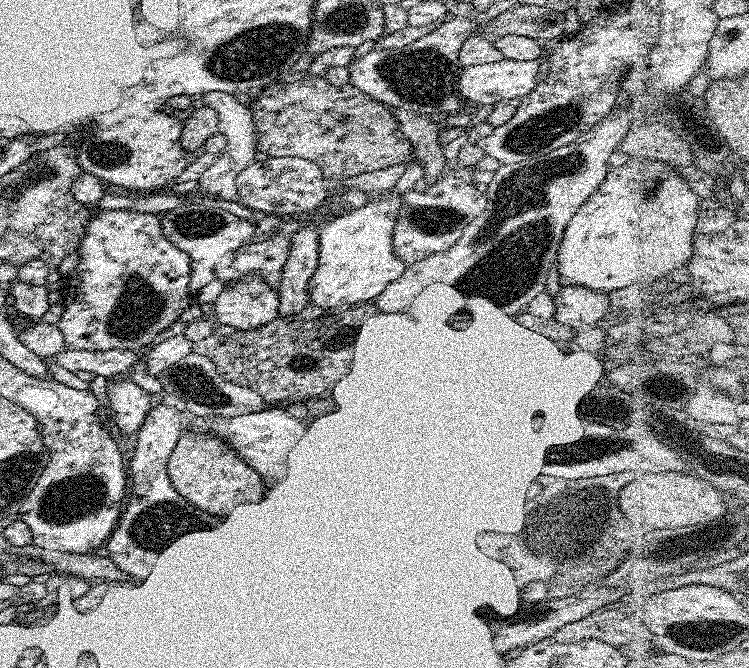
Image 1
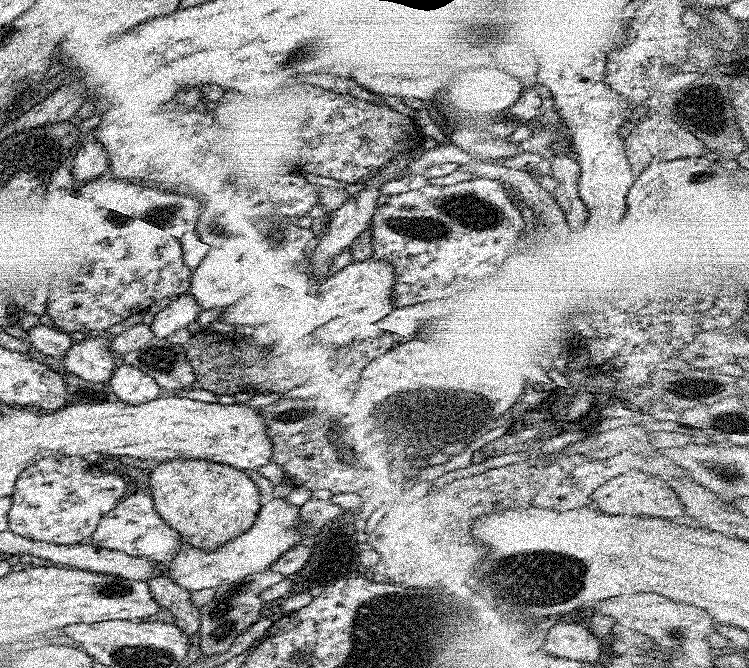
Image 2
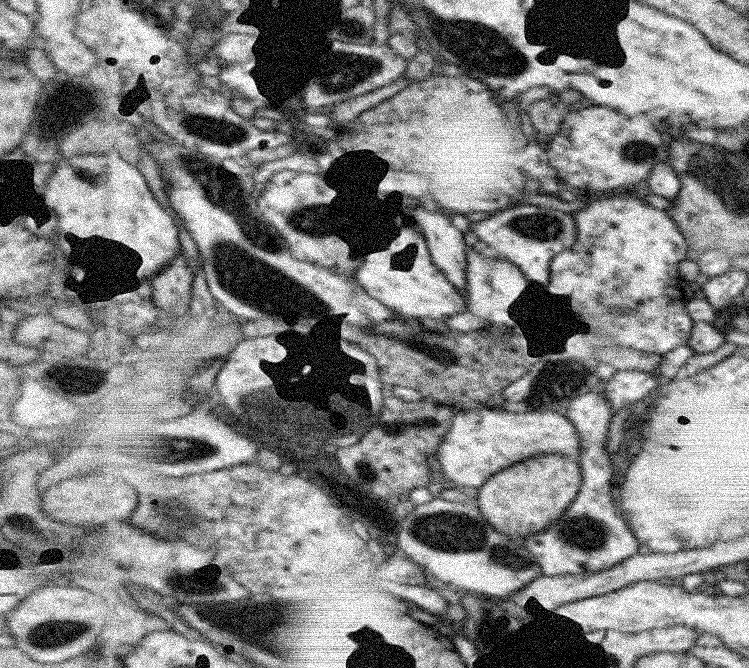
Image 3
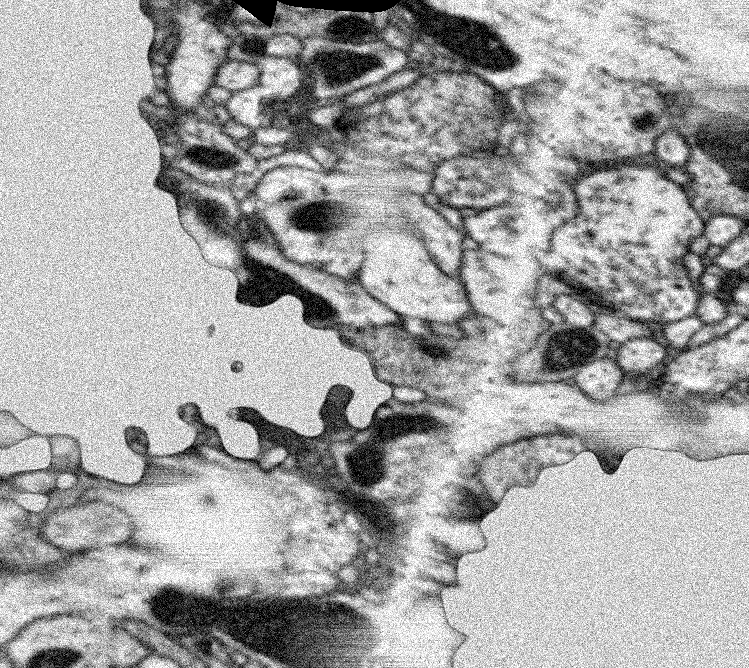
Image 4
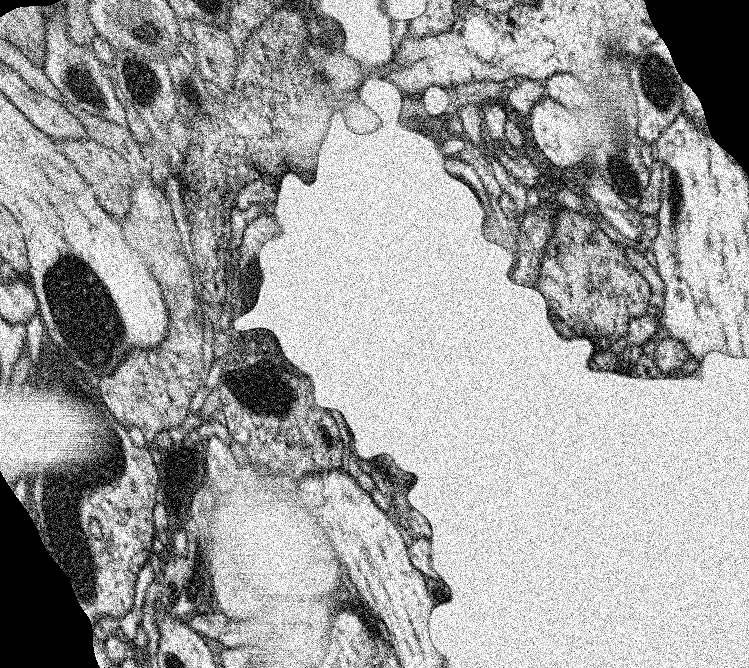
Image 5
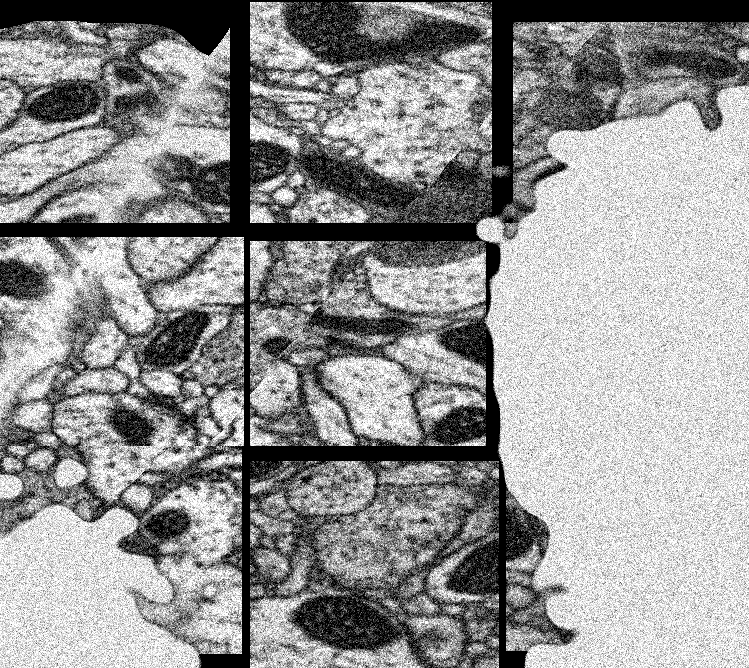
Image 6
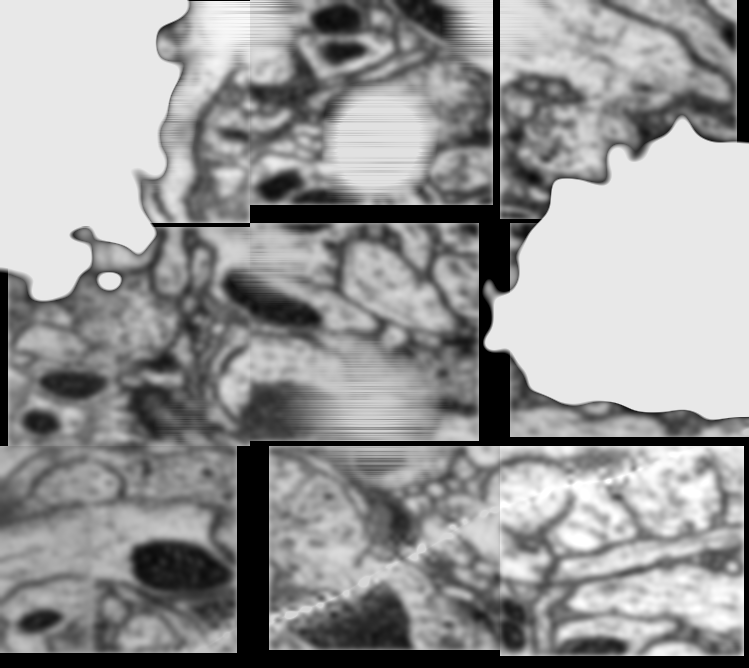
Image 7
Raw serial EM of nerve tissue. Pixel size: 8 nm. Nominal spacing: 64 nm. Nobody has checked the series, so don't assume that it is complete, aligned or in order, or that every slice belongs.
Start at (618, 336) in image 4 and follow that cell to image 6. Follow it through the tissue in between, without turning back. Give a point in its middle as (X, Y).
(108, 380)

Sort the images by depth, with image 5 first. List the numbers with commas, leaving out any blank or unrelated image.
5, 2, 7, 4, 3, 6, 1

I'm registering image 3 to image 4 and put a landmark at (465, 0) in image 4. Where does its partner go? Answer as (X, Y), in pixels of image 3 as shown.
(468, 3)

